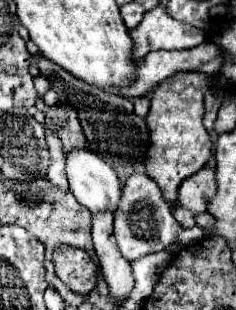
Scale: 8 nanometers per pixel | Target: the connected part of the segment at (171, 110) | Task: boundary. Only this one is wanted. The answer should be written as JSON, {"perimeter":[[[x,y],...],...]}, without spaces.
{"perimeter":[[[180,72],[162,82],[150,96],[150,112],[146,124],[150,128],[150,150],[146,156],[146,174],[158,182],[168,202],[176,200],[178,186],[184,178],[196,174],[212,156],[212,140],[202,124],[204,120],[204,92],[212,84],[210,74]]]}

